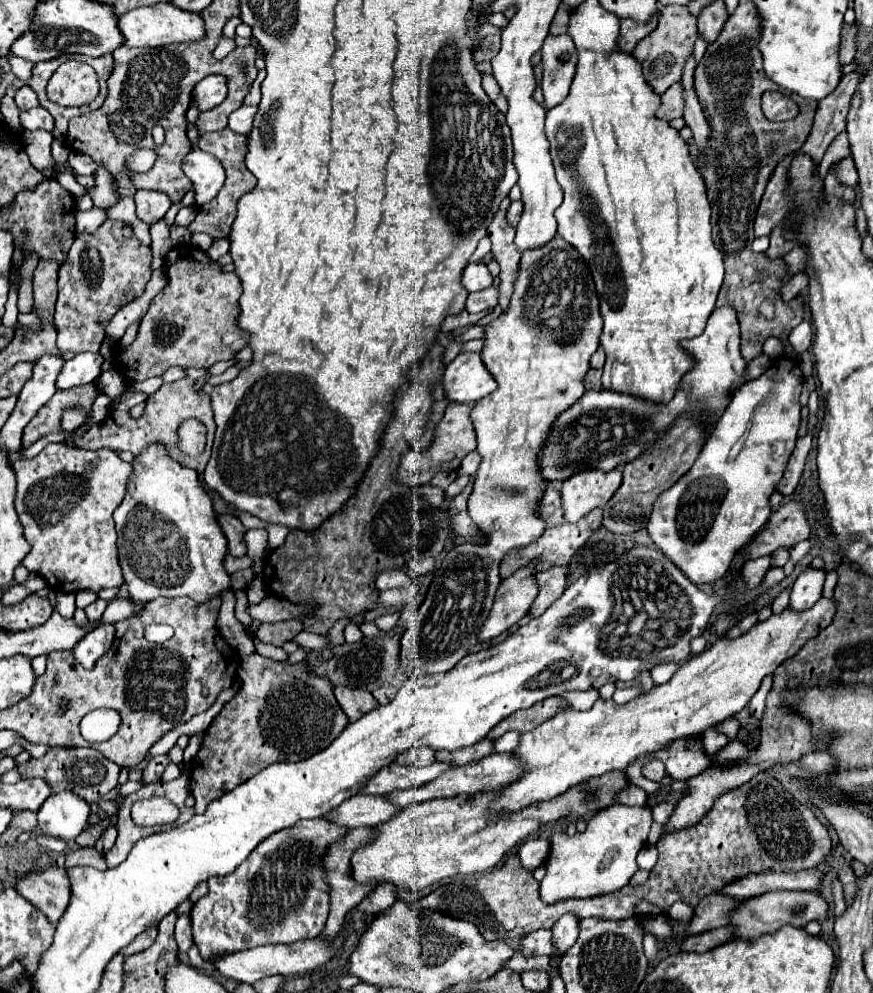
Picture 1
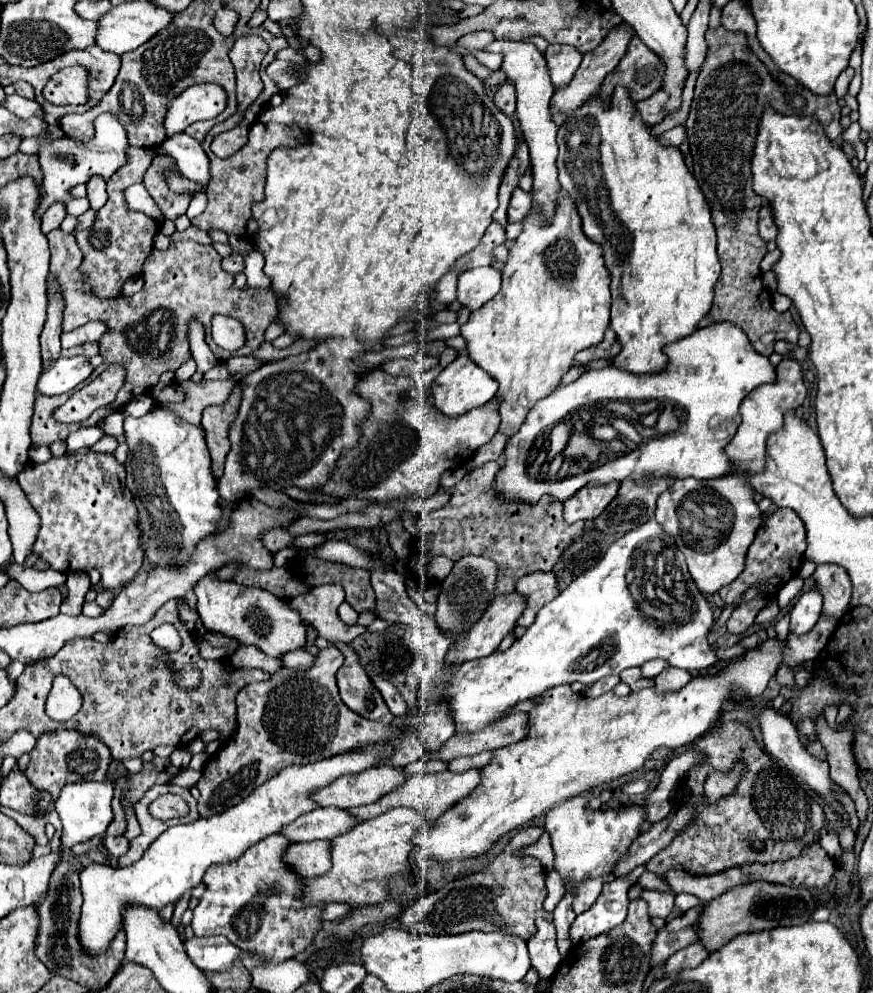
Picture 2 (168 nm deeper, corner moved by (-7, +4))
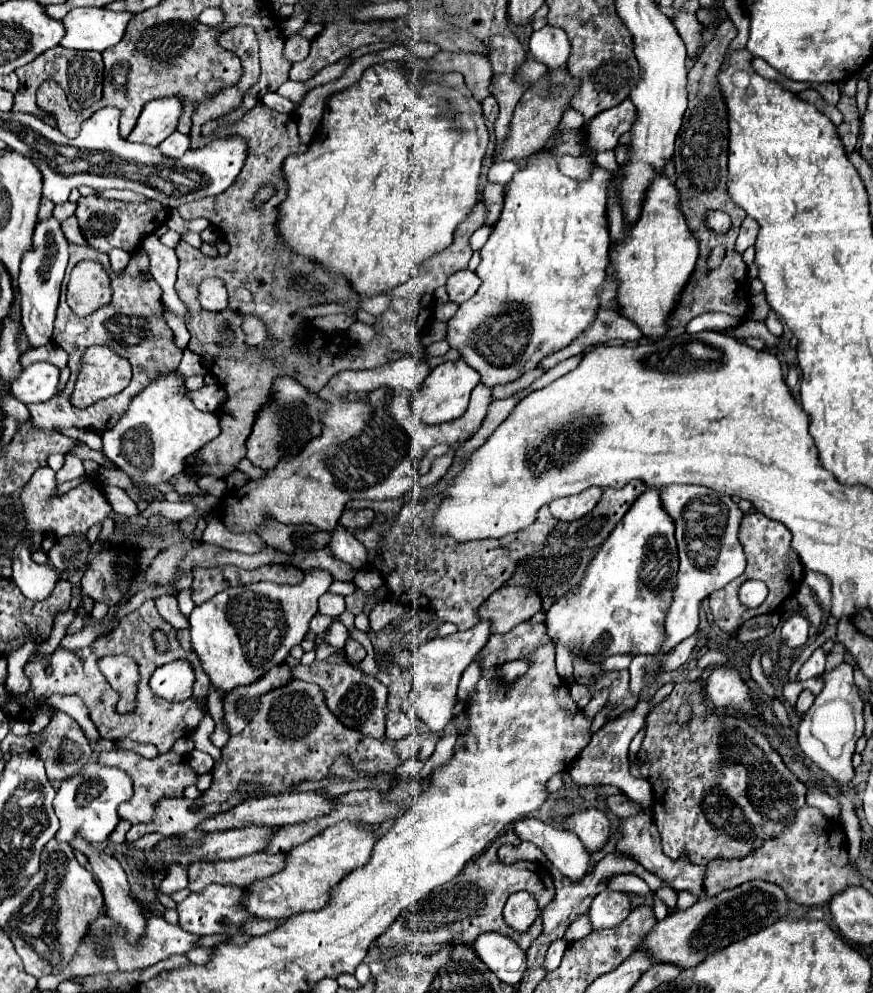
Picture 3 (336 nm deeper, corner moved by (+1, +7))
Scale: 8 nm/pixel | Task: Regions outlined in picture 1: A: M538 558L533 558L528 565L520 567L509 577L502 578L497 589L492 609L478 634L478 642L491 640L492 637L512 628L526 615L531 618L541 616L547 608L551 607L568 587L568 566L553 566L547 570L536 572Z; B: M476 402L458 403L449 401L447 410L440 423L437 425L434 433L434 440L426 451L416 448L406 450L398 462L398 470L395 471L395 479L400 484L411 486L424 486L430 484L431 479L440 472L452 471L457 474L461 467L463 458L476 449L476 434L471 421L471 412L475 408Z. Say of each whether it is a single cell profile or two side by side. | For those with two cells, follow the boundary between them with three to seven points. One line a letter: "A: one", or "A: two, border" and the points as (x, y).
A: two, border (536, 572), (537, 594), (530, 604), (528, 614)
B: one

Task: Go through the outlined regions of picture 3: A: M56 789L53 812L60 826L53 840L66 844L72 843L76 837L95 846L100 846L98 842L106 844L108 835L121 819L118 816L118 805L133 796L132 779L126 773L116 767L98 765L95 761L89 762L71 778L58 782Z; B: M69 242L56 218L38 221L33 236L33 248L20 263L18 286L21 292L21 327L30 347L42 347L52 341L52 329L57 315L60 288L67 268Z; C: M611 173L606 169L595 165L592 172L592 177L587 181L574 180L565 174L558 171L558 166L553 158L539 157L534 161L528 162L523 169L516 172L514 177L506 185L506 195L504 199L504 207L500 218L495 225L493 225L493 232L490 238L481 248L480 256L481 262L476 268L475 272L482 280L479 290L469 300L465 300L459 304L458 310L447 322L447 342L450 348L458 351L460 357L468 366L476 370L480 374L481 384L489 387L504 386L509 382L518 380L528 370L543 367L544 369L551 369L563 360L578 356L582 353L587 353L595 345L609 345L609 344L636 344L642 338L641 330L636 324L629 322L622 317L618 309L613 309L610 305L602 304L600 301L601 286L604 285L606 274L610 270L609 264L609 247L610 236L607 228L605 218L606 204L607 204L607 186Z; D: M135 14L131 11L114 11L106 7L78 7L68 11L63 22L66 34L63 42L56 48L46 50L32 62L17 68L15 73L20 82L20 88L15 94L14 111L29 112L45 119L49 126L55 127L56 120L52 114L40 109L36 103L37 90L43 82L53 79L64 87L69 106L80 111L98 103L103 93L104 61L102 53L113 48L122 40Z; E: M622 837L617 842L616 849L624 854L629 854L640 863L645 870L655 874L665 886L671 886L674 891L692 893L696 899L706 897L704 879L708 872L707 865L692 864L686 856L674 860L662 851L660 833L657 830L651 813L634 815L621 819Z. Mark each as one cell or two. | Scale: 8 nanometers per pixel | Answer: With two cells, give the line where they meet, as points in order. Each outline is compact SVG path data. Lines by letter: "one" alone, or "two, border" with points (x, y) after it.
A: one
B: one
C: two, border (602, 304), (597, 309), (593, 322), (581, 334), (561, 349), (547, 356), (540, 365)
D: two, border (58, 45), (79, 49), (100, 52)
E: one

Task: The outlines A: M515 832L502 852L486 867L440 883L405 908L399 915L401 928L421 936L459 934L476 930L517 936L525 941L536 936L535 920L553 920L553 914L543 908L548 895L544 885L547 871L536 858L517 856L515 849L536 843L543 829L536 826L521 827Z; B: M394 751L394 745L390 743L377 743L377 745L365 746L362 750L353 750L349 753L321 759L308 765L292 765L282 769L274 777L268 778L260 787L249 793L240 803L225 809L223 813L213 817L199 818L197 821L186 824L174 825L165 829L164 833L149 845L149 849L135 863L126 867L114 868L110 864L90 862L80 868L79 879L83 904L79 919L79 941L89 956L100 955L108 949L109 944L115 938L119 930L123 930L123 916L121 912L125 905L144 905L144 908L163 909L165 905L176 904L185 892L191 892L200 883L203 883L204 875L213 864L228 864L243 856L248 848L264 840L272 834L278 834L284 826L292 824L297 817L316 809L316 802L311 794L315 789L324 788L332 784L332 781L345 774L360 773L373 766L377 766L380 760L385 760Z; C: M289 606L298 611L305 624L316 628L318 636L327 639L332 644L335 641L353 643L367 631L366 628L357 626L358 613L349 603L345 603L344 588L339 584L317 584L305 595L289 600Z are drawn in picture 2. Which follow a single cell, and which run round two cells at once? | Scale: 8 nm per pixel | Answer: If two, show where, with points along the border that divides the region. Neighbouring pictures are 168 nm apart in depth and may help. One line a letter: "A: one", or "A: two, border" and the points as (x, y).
A: one
B: one
C: two, border (344, 602), (336, 609), (337, 614), (348, 625), (356, 626)

